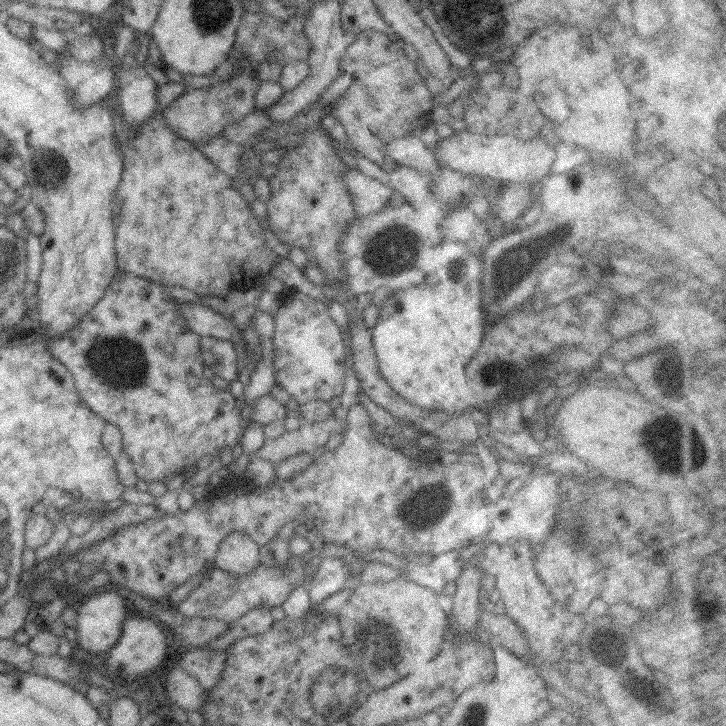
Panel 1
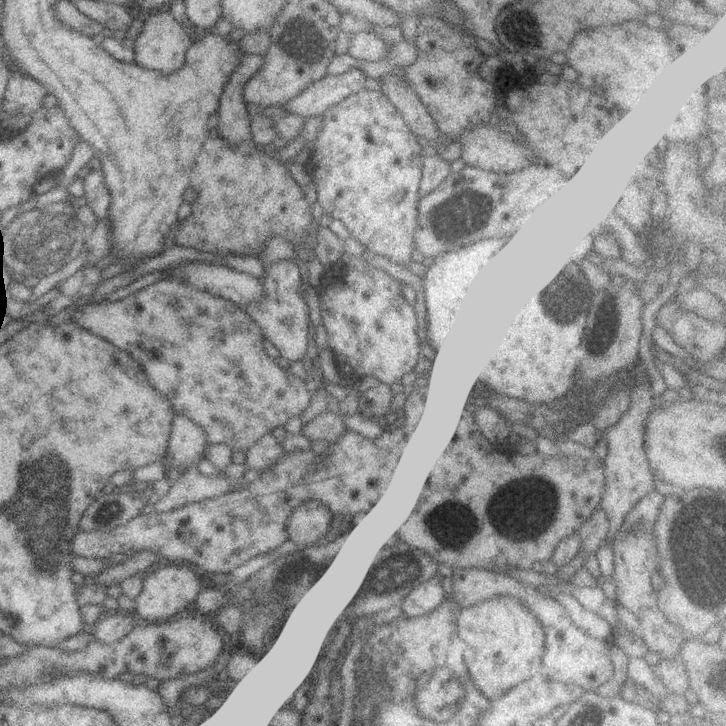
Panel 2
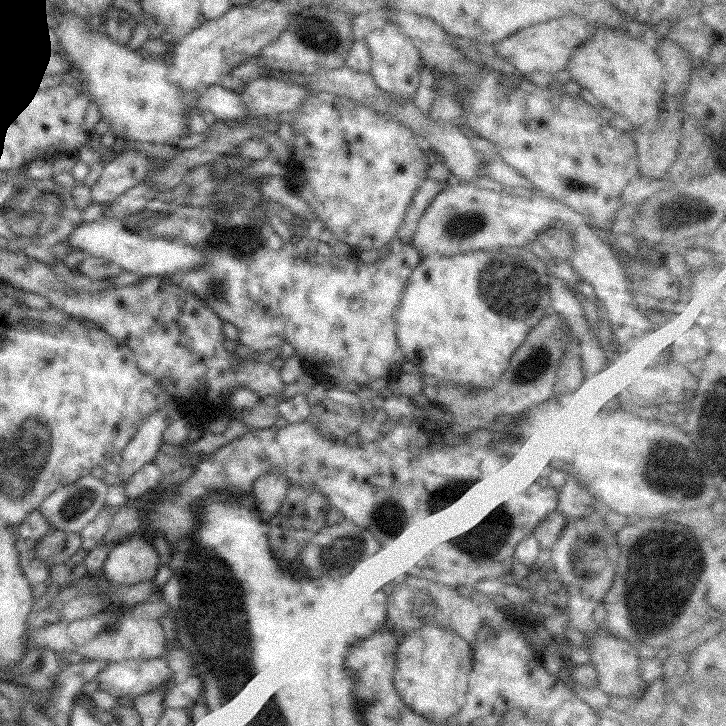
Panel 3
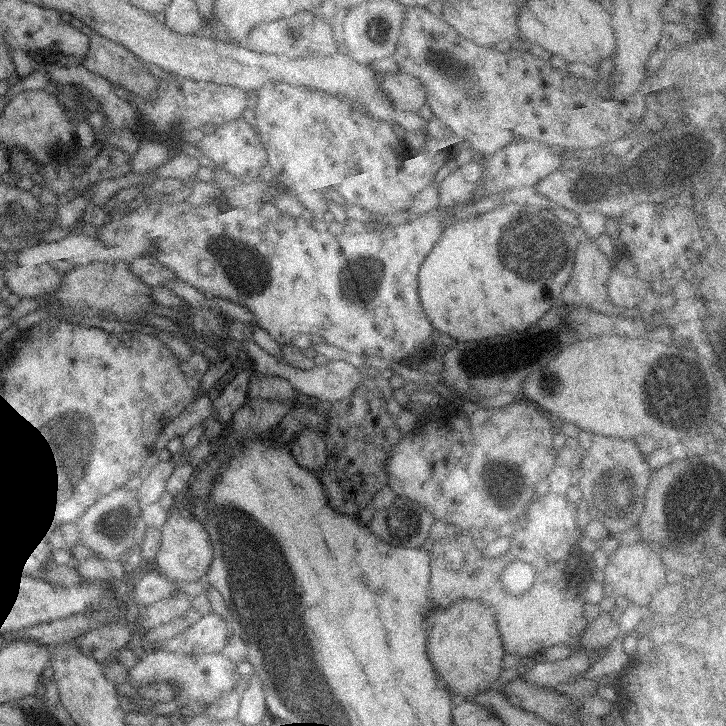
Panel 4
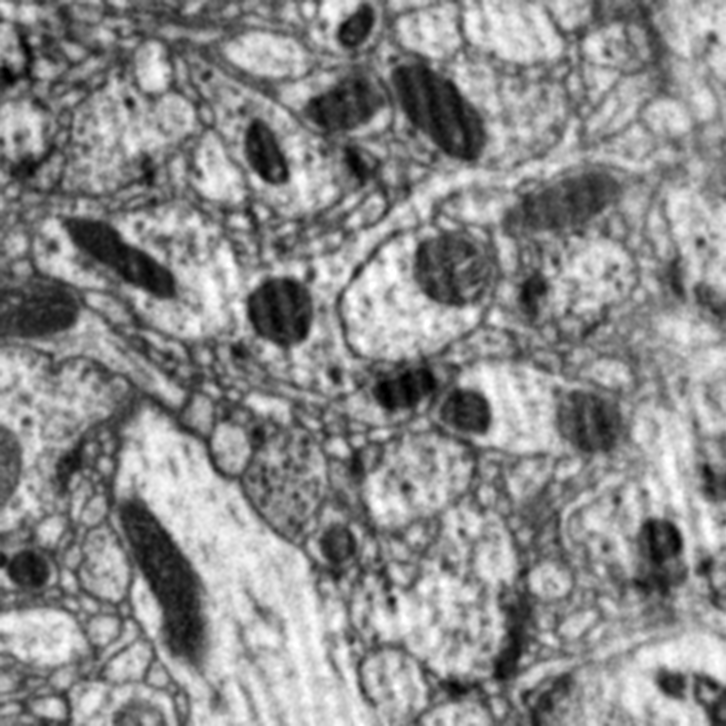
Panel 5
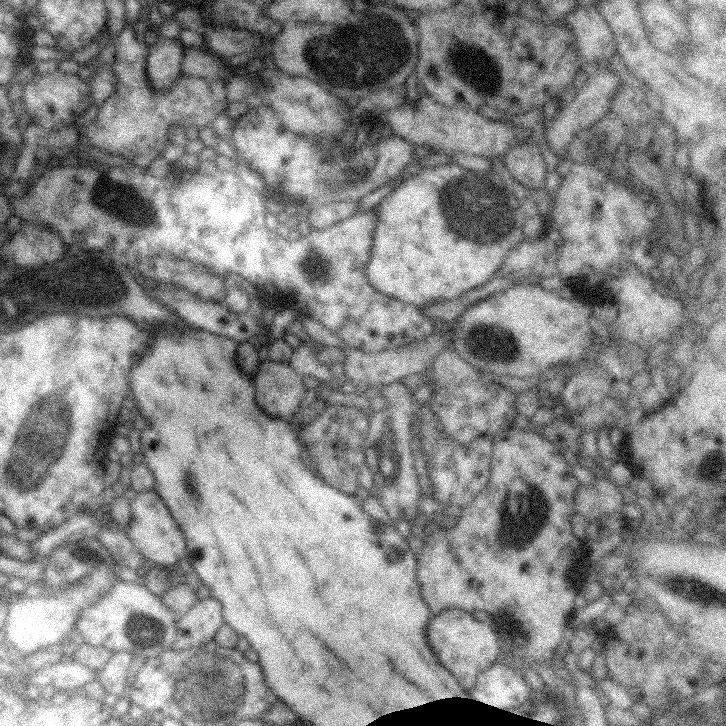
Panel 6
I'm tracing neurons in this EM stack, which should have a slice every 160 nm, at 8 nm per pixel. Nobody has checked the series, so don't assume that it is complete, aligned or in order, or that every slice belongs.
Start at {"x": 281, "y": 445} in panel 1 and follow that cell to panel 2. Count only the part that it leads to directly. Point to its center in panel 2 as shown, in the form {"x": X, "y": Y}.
{"x": 330, "y": 426}

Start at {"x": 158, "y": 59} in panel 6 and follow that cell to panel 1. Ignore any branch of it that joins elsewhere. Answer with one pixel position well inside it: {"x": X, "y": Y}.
{"x": 140, "y": 10}

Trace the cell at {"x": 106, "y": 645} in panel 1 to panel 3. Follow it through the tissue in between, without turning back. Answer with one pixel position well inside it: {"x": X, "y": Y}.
{"x": 134, "y": 562}

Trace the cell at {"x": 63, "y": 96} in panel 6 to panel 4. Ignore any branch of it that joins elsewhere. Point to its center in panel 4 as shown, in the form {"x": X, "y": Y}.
{"x": 38, "y": 123}

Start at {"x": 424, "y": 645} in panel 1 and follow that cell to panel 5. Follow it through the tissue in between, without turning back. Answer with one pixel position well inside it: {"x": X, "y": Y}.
{"x": 390, "y": 677}

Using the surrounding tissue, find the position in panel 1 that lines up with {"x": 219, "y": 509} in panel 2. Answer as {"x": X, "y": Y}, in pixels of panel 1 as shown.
{"x": 149, "y": 525}

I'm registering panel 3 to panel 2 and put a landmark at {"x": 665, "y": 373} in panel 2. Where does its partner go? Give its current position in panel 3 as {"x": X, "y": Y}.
{"x": 627, "y": 397}

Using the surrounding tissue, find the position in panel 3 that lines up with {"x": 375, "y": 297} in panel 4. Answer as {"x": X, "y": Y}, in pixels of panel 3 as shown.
{"x": 345, "y": 318}

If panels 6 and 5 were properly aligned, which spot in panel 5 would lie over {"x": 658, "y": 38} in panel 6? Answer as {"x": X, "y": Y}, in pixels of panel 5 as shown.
{"x": 639, "y": 110}

